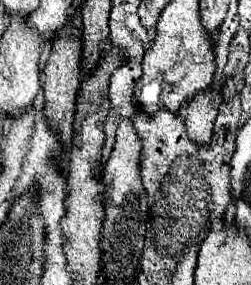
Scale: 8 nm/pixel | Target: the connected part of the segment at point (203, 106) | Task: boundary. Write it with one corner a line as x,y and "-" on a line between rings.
203,91
203,95
199,95
199,99
193,99
187,107
185,107
185,131
187,137
201,145
201,147
209,147
211,137
213,137
213,121
217,117
217,109
221,105
221,93
219,91

